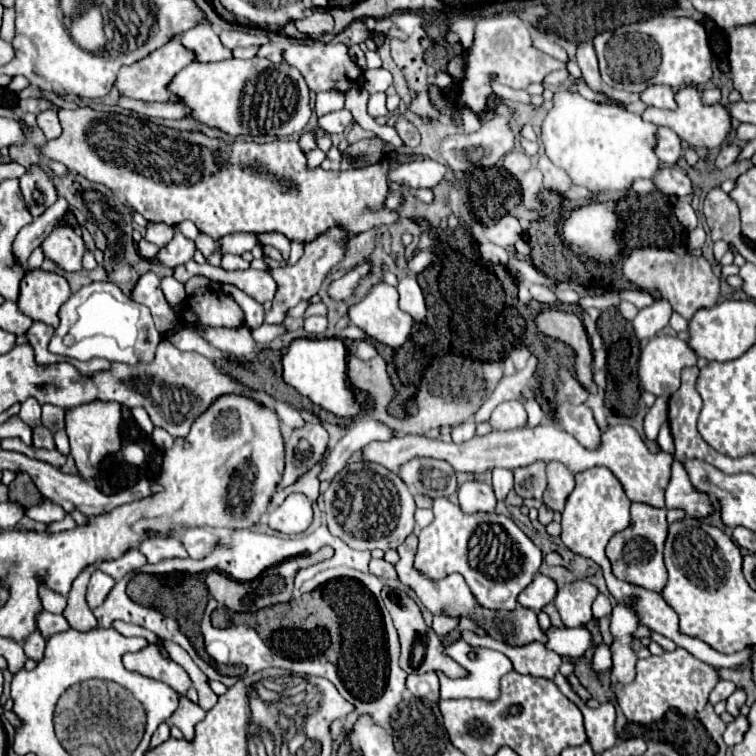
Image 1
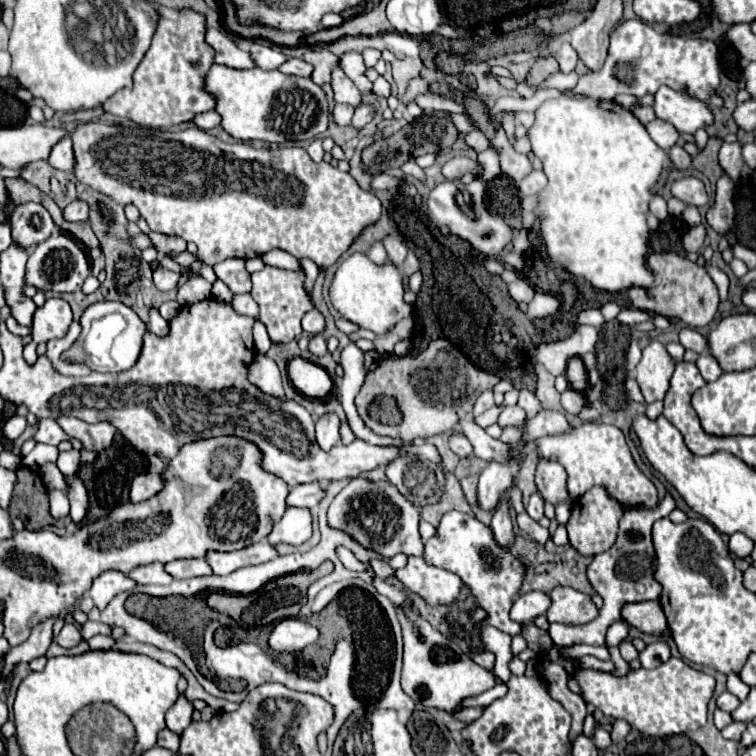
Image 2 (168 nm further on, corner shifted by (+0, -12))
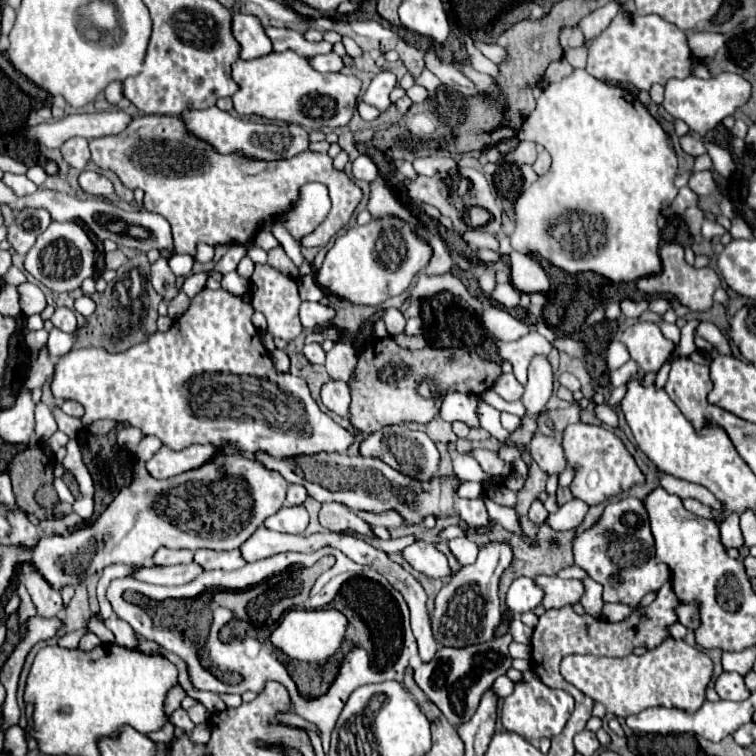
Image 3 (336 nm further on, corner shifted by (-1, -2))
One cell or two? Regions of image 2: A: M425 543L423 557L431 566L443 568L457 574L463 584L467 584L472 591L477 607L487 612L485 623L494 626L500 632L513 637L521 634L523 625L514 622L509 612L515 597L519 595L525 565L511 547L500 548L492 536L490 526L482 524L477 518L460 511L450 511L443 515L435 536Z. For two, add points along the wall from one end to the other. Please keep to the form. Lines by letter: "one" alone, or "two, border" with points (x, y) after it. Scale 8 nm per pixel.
A: one

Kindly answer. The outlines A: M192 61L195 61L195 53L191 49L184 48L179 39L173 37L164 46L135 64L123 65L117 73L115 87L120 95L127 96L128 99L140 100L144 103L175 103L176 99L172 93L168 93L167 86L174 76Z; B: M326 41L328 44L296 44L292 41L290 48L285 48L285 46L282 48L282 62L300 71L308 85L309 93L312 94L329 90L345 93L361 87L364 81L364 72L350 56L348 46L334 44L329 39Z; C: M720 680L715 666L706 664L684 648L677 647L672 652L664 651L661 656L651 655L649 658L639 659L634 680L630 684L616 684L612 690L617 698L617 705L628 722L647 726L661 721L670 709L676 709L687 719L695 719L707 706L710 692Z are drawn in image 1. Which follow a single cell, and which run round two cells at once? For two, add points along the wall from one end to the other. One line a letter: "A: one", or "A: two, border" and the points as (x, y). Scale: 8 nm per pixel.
A: one
B: one
C: one

